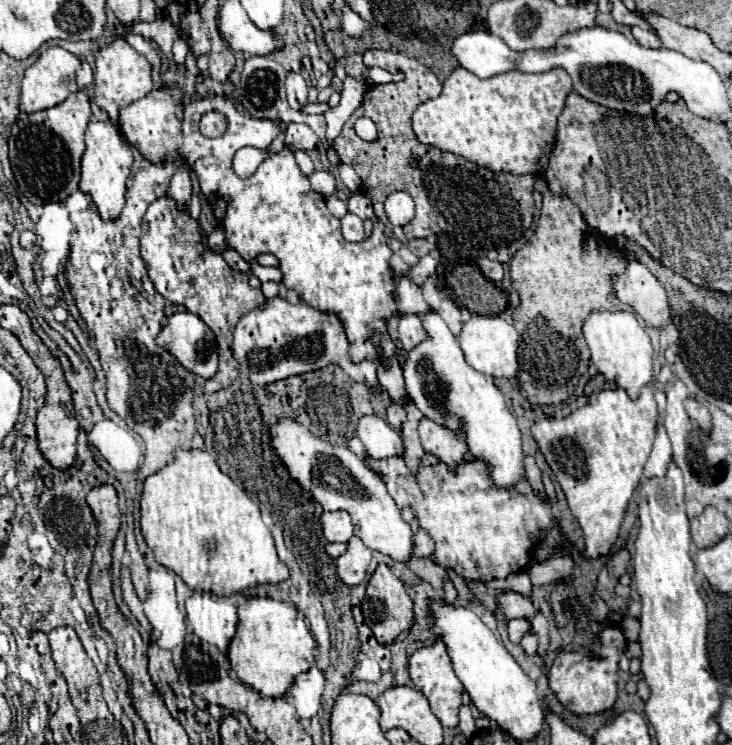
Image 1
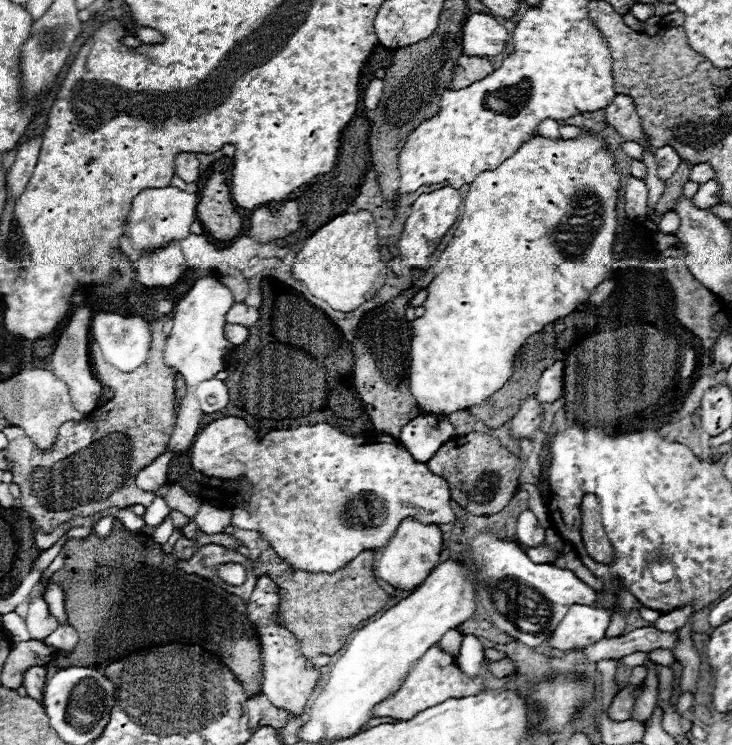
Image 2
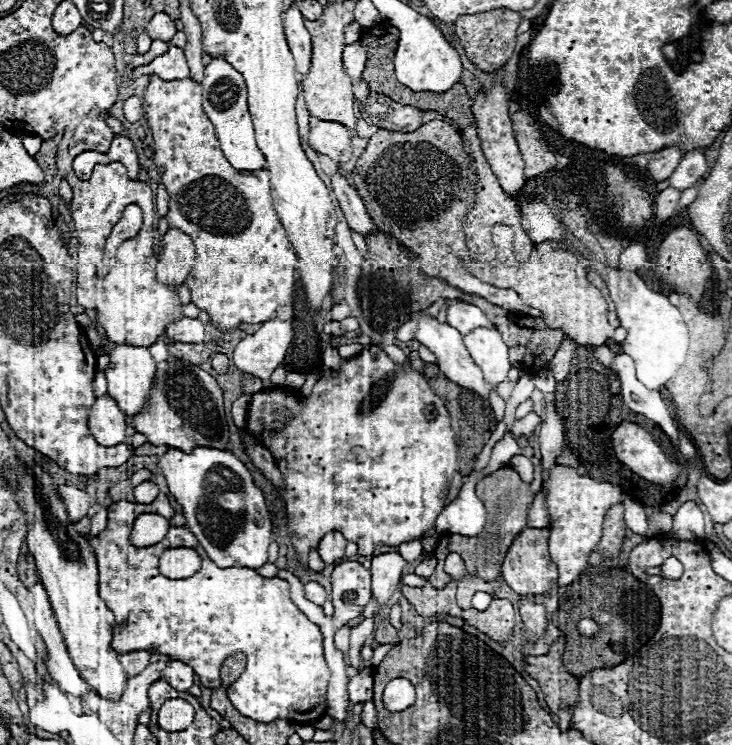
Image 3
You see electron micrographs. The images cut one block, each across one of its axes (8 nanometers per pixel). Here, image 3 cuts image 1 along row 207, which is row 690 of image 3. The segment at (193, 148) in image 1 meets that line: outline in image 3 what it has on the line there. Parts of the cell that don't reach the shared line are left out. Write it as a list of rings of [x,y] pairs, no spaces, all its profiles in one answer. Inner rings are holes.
[[[158,494],[158,498],[152,504],[134,504],[120,500],[108,508],[106,530],[102,530],[96,538],[90,538],[98,562],[98,594],[116,616],[112,648],[118,654],[128,654],[134,650],[166,654],[172,660],[180,660],[192,667],[200,682],[210,690],[221,686],[220,671],[224,658],[234,652],[244,652],[248,672],[242,672],[242,676],[227,688],[228,698],[242,716],[260,722],[286,718],[304,724],[318,720],[328,706],[326,686],[328,686],[330,670],[324,662],[322,634],[318,626],[310,622],[290,600],[290,584],[282,578],[264,578],[256,574],[256,570],[246,566],[218,568],[206,556],[204,548],[198,544],[196,536],[192,536],[188,528],[170,526],[166,538],[160,540],[158,544],[148,548],[132,546],[130,532],[134,520],[146,512],[156,512],[160,516],[166,516],[168,520],[174,516],[174,508],[168,502],[166,494]],[[168,548],[194,548],[202,558],[202,568],[192,578],[172,580],[162,576],[158,570],[158,558]]]

